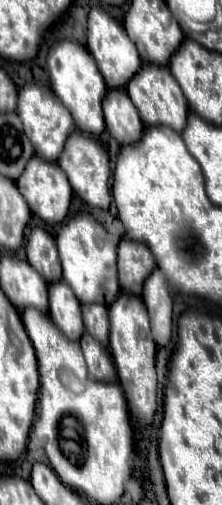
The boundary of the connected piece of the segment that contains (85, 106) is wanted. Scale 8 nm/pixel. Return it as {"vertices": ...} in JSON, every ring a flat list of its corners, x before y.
{"vertices":[[57,40,51,48,49,48,49,56,47,56,47,72,49,72,49,80,51,80,51,88,55,90,57,98,71,110,71,116,75,120,75,124,91,134,91,136,99,136,105,130,105,118,103,118,103,108,101,102,105,98,107,86,103,76,99,74,99,68,95,64,95,60,91,58,91,52,71,40]]}

